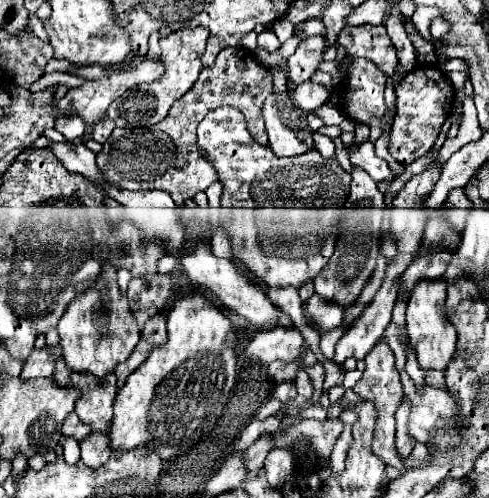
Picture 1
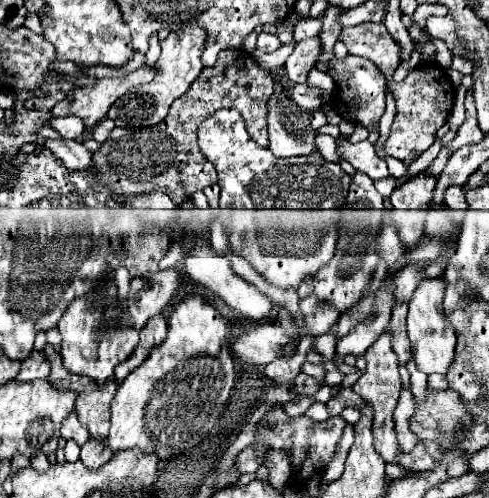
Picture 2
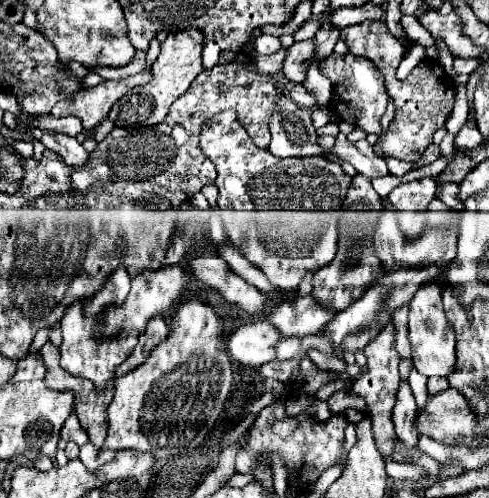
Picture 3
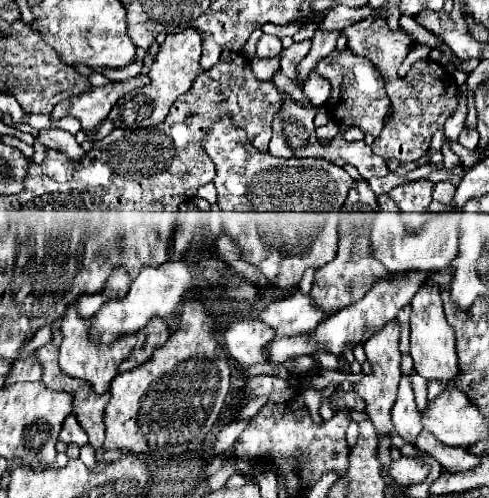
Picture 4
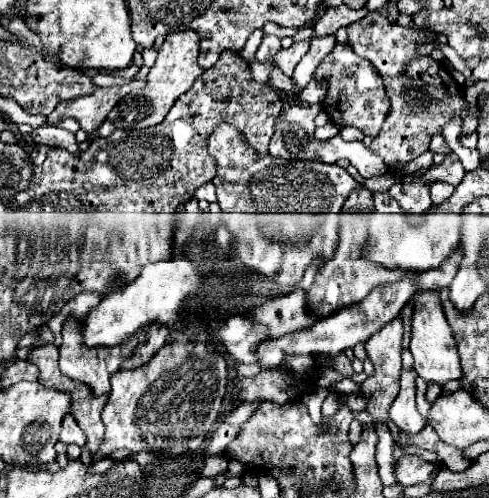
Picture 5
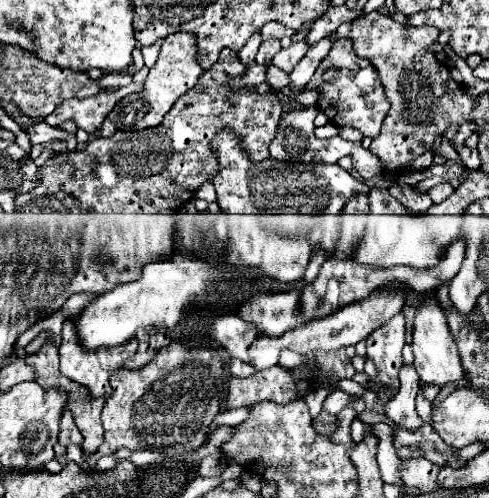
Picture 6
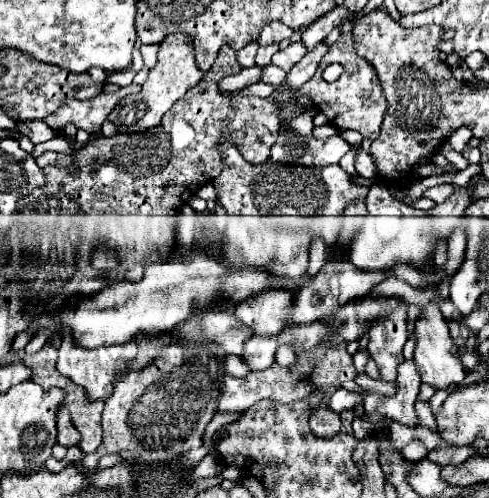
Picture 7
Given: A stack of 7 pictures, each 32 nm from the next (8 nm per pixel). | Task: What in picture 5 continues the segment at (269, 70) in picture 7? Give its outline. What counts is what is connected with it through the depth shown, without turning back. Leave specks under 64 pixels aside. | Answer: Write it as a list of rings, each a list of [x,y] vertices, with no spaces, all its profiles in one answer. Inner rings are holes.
[[[274,68],[274,72],[270,74],[270,84],[278,90],[284,90],[284,92],[294,92],[296,90],[294,80],[288,78],[284,72],[280,72],[280,68]]]

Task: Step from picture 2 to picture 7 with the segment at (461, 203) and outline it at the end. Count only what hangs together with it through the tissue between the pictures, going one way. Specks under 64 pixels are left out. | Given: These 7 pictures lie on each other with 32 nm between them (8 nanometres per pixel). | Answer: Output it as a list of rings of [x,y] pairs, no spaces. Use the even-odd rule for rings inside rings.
[[[440,184],[440,186],[434,186],[434,188],[426,190],[424,196],[432,198],[436,204],[442,204],[452,192],[454,192],[454,186],[452,186],[452,184]]]

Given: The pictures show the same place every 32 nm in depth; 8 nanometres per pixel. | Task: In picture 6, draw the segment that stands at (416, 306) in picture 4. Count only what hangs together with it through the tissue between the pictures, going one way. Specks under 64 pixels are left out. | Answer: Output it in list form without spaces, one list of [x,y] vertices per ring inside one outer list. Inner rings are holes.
[[[434,292],[422,294],[422,308],[432,308],[432,310],[416,310],[416,316],[414,316],[414,340],[412,340],[414,368],[416,368],[422,382],[442,388],[450,380],[462,380],[464,370],[460,364],[456,342],[450,334],[450,328],[446,324],[446,316],[444,316]]]

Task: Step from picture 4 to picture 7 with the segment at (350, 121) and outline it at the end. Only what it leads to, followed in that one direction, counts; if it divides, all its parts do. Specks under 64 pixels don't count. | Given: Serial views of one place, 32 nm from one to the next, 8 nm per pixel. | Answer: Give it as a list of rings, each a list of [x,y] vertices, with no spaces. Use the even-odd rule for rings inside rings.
[[[344,34],[340,36],[328,50],[328,54],[324,56],[324,60],[320,62],[320,68],[316,70],[316,74],[312,76],[312,80],[308,80],[308,84],[304,84],[300,90],[294,92],[296,98],[310,94],[314,100],[314,106],[328,116],[328,120],[338,128],[338,130],[358,130],[364,138],[376,138],[380,134],[380,124],[382,118],[388,110],[388,102],[382,94],[382,86],[380,80],[376,76],[376,70],[372,68],[372,64],[368,64],[368,60],[356,56],[354,46],[352,46],[352,34]],[[330,64],[340,64],[344,66],[342,76],[336,82],[326,82],[322,78],[322,72],[326,66]]]

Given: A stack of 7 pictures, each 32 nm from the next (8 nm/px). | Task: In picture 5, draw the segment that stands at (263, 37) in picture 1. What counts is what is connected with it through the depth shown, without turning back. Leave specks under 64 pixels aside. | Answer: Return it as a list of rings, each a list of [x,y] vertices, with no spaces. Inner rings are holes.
[[[264,36],[262,42],[260,42],[260,46],[258,46],[256,60],[260,60],[260,62],[270,60],[270,58],[274,58],[278,54],[280,48],[282,48],[280,46],[280,38],[276,38],[276,36]]]

